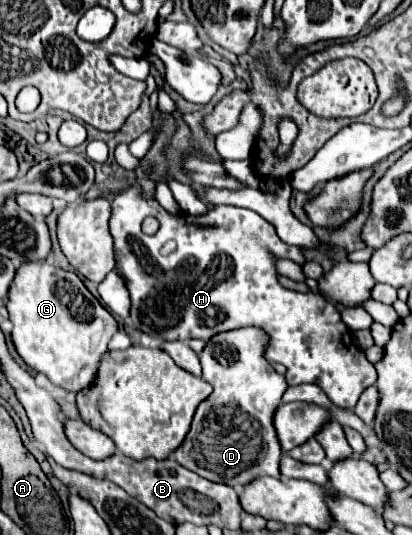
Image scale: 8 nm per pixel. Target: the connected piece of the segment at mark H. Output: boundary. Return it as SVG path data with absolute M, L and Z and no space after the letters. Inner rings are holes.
M128 187L112 201L110 233L114 239L116 273L124 279L132 299L130 317L134 325L150 333L150 337L160 337L164 341L184 341L192 337L210 339L220 331L256 325L270 335L266 357L272 363L286 365L288 385L316 383L332 403L354 409L362 391L376 383L376 369L364 357L364 351L354 345L350 329L340 319L340 311L324 303L320 295L298 293L280 283L276 259L294 259L294 263L304 265L306 257L302 247L286 245L278 237L276 227L256 211L228 205L210 207L206 215L198 217L188 213L172 215L156 199L142 199L138 187ZM146 217L156 217L160 221L158 233L146 235L142 231L142 221Z

